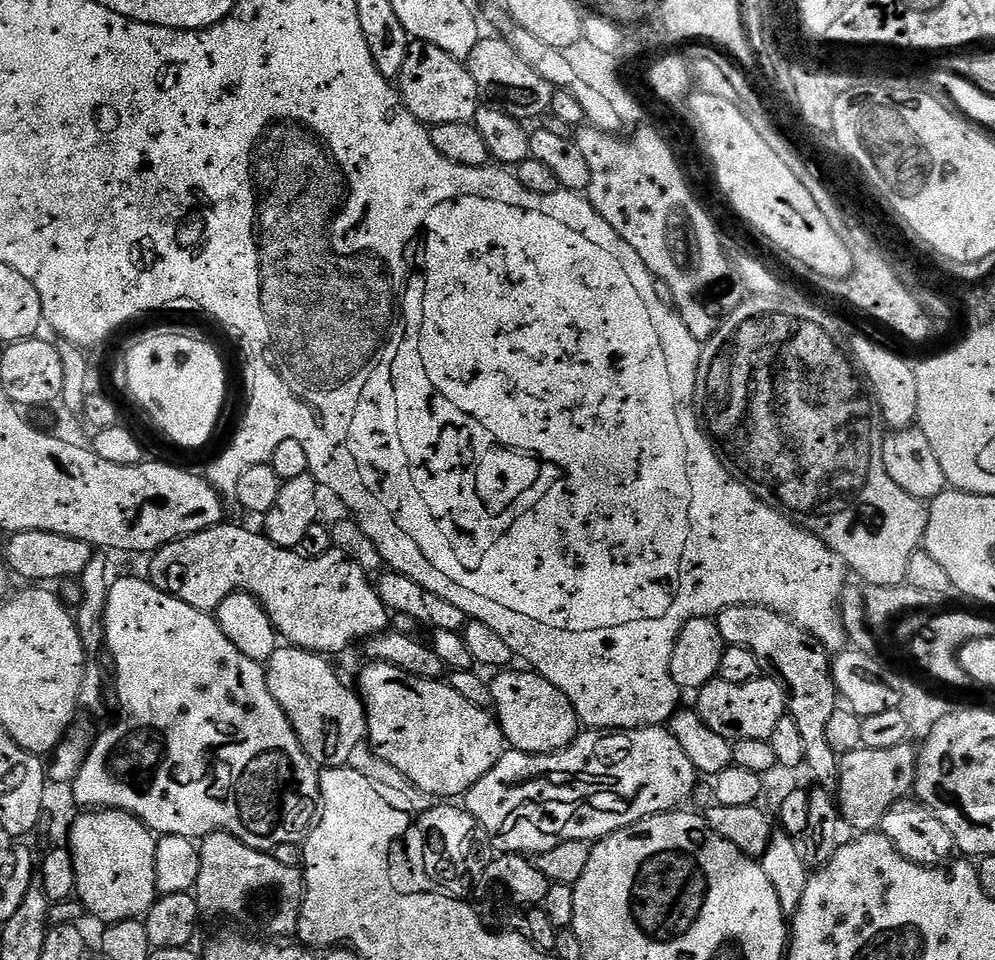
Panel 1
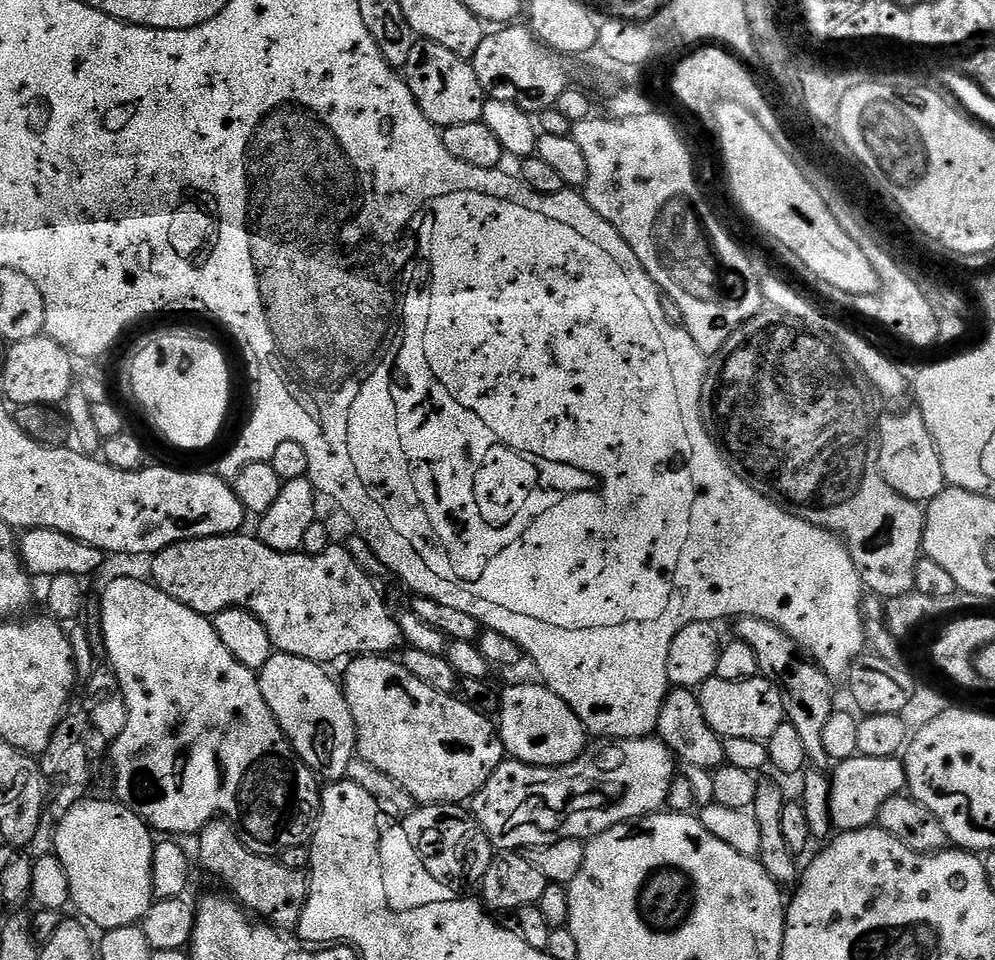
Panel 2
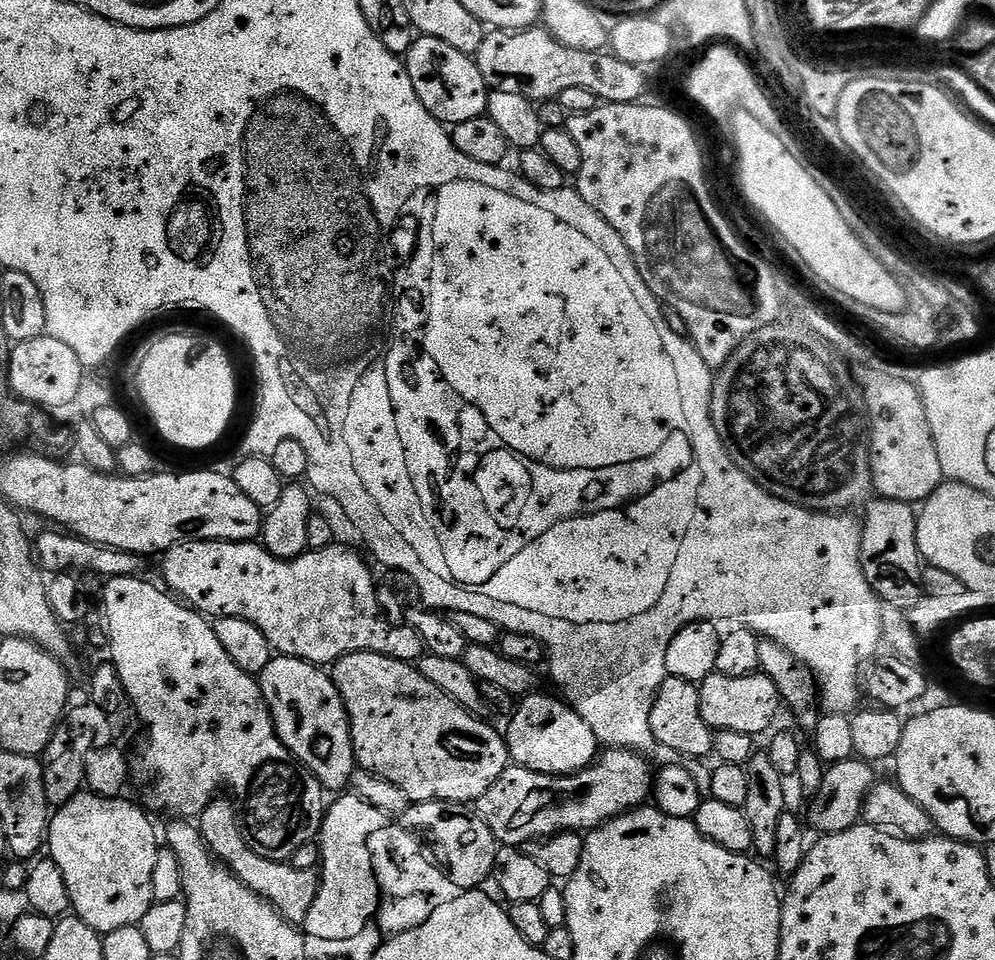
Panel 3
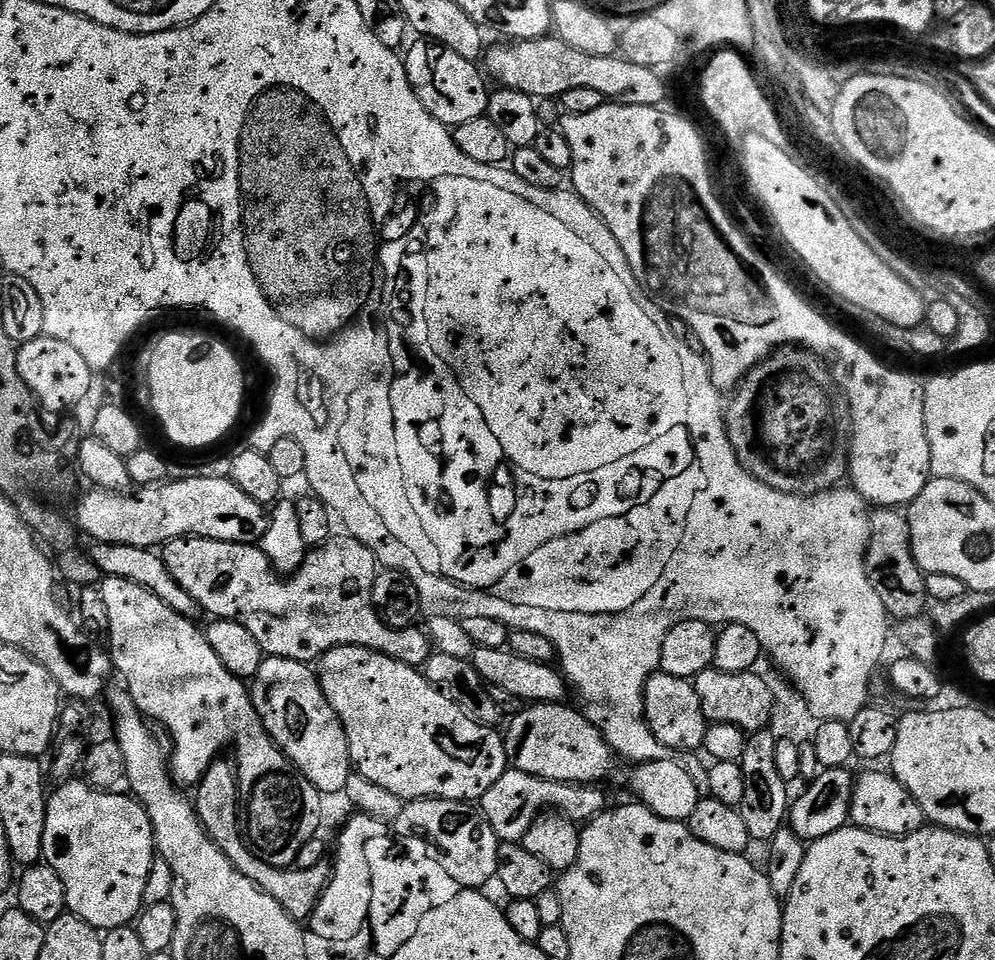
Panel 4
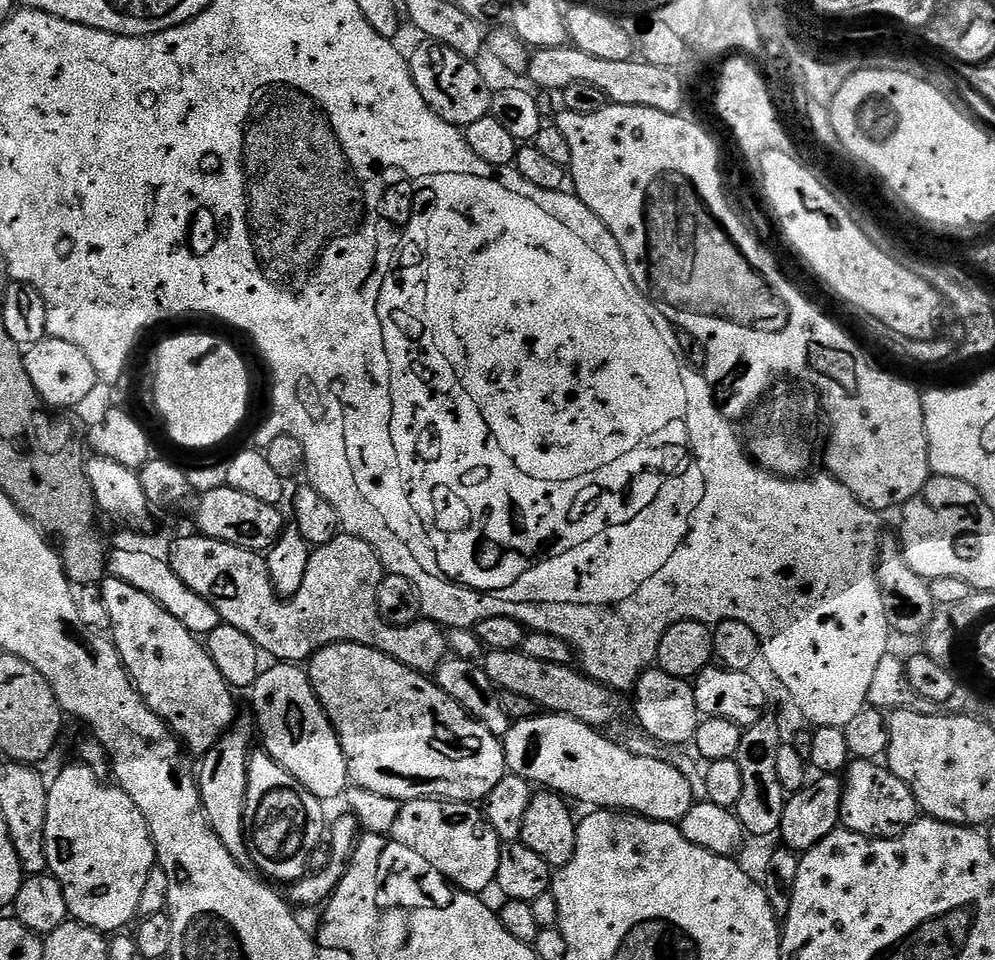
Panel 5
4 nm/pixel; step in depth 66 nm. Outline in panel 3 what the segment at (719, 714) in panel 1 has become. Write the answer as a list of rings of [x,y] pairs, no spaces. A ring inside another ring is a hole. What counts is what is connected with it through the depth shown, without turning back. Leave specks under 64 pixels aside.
[[[715,671],[705,680],[701,680],[698,687],[702,702],[702,718],[706,718],[706,726],[710,726],[716,732],[733,732],[759,738],[775,722],[780,708],[782,712],[778,686],[774,686],[770,677],[763,674],[730,678]]]

